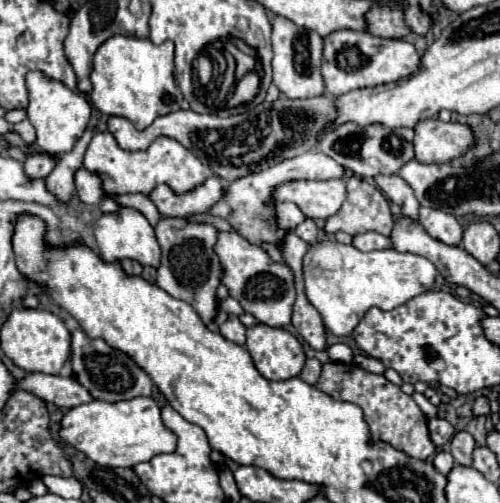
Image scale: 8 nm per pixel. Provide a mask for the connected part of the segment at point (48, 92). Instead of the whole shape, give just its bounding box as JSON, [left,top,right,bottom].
[25,70,91,156]

